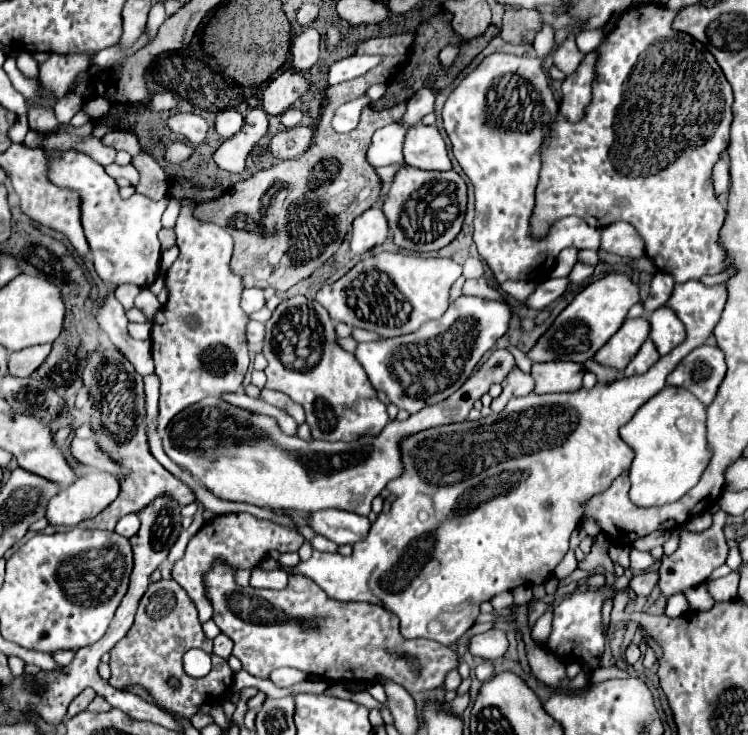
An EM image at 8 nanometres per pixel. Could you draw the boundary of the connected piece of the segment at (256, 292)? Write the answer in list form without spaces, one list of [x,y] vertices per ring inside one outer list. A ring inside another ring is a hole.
[[[245,288],[243,290],[243,300],[241,300],[241,308],[251,314],[251,312],[257,312],[265,306],[265,296],[263,296],[263,290],[261,288]]]

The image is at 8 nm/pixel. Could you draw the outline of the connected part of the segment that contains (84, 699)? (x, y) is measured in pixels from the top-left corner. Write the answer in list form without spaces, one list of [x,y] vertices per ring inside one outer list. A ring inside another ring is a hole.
[[[87,688],[87,690],[83,690],[71,704],[69,704],[69,712],[67,712],[67,718],[71,718],[71,716],[75,716],[75,714],[79,714],[79,712],[85,712],[87,710],[87,706],[93,702],[93,698],[95,698],[97,694],[95,694],[95,690],[91,690],[91,688]]]

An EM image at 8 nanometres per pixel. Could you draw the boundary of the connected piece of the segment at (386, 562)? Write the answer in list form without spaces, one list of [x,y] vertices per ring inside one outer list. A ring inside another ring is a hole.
[[[689,280],[685,284],[675,284],[671,298],[667,300],[667,306],[673,308],[679,316],[679,320],[685,324],[687,330],[687,338],[683,340],[683,344],[679,344],[677,348],[673,348],[667,356],[661,356],[645,374],[639,376],[621,376],[613,382],[597,382],[591,390],[587,388],[579,388],[575,392],[559,392],[559,394],[527,394],[525,398],[511,398],[505,406],[505,410],[501,414],[489,414],[487,418],[479,418],[475,422],[459,422],[459,424],[445,424],[445,426],[435,426],[431,430],[421,430],[417,434],[411,434],[409,438],[401,440],[401,462],[403,462],[403,472],[397,480],[389,482],[385,488],[395,494],[395,502],[391,504],[391,510],[387,514],[381,514],[373,526],[369,536],[363,542],[357,542],[353,546],[353,554],[349,558],[343,558],[341,554],[329,554],[329,552],[313,552],[313,556],[307,562],[299,562],[297,566],[283,567],[279,562],[271,557],[265,558],[258,567],[264,570],[273,570],[281,567],[289,574],[305,574],[309,576],[313,582],[317,582],[317,586],[323,588],[323,592],[339,602],[371,602],[371,604],[379,604],[385,610],[393,612],[399,622],[401,622],[401,634],[405,638],[427,638],[427,640],[435,640],[443,646],[451,646],[459,636],[465,634],[467,628],[471,628],[475,624],[475,618],[479,616],[479,604],[485,600],[491,600],[495,594],[505,592],[505,590],[513,590],[517,586],[535,586],[535,584],[543,584],[551,572],[555,570],[555,566],[561,562],[561,558],[567,554],[569,550],[569,536],[573,532],[573,528],[579,526],[581,520],[581,506],[585,500],[589,500],[593,494],[599,494],[605,490],[605,486],[609,486],[613,482],[613,478],[617,478],[623,470],[627,470],[631,466],[633,460],[633,450],[629,450],[629,446],[625,446],[625,442],[621,442],[619,436],[619,428],[623,424],[627,424],[633,414],[651,398],[655,396],[659,390],[663,390],[665,386],[665,378],[675,370],[675,366],[697,346],[705,344],[705,340],[711,336],[713,328],[719,322],[719,316],[723,312],[723,306],[727,302],[727,288],[725,284],[715,284],[715,286],[705,286],[699,280]],[[431,564],[439,564],[439,570],[435,574],[425,574],[423,570]],[[367,588],[373,592],[373,596],[367,596]]]

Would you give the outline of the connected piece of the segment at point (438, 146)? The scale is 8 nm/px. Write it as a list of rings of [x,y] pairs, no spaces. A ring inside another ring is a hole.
[[[417,124],[407,130],[403,142],[403,158],[407,166],[419,170],[449,170],[451,162],[447,146],[435,126]]]

